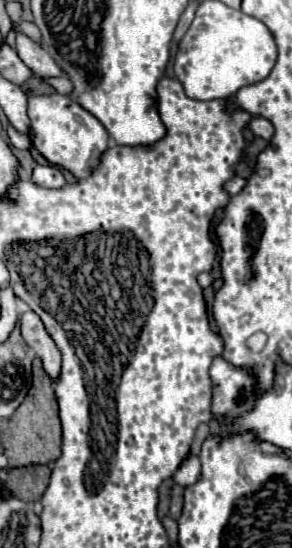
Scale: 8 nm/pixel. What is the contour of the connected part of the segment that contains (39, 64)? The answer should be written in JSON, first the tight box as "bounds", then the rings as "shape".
{"bounds":[16,31,64,79],"shape":[[[18,31],[16,53],[32,69],[32,73],[40,79],[50,79],[50,77],[64,75],[62,69],[58,69],[56,61],[46,53],[46,49],[42,45],[38,45],[36,41],[32,41],[30,37],[26,37],[22,31]]]}

